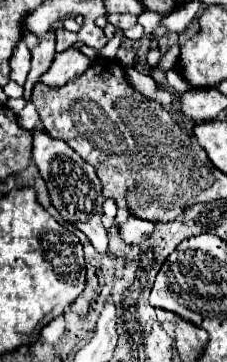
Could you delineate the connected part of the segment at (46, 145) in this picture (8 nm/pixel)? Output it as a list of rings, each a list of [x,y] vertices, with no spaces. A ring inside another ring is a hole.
[[[33,131],[33,161],[39,167],[39,173],[47,183],[51,203],[61,217],[81,229],[99,253],[107,251],[107,231],[101,223],[103,193],[95,169],[87,165],[71,147],[67,147],[63,139],[49,137],[45,131]]]

